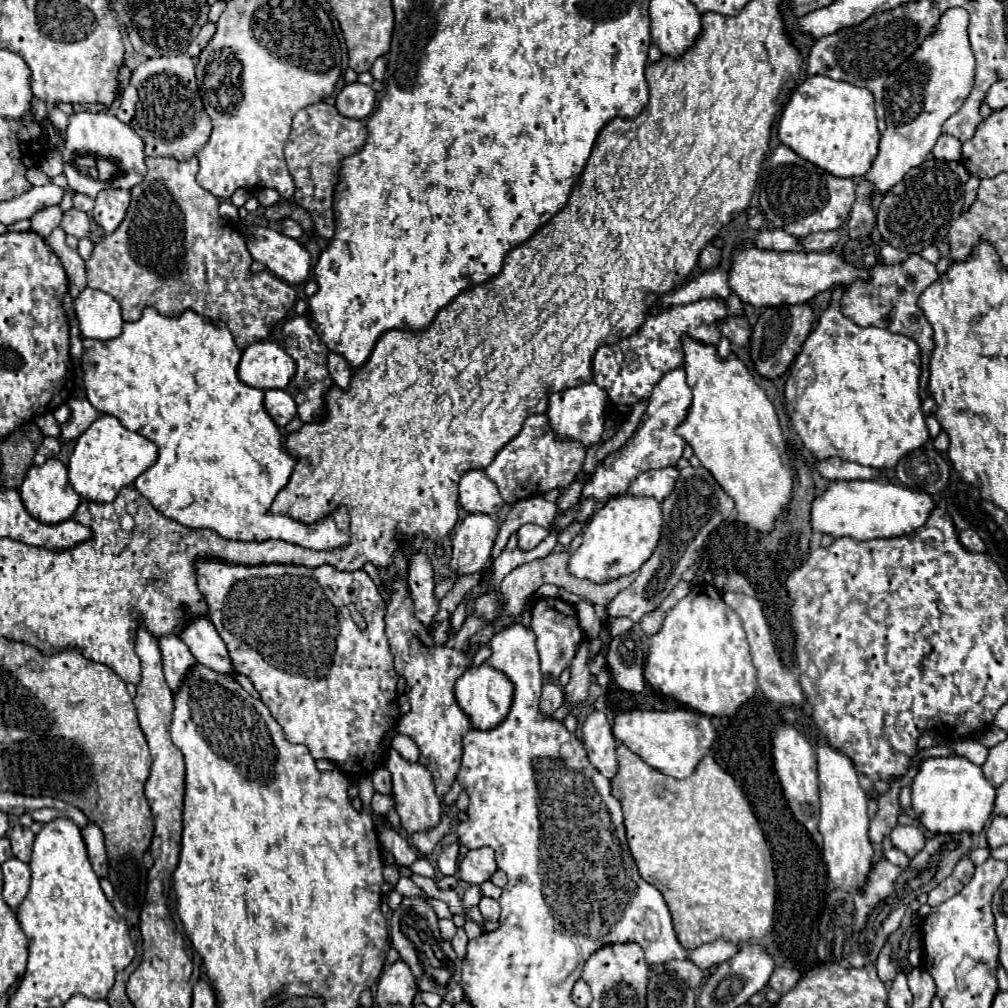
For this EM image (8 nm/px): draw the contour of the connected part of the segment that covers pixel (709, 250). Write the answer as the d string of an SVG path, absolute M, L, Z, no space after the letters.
M713 244L705 246L705 250L703 250L701 256L699 256L699 264L701 264L701 270L711 270L711 268L715 268L715 266L719 264L719 248L713 246Z

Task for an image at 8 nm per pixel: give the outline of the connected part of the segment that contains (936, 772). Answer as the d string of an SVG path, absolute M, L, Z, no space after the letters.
M953 756L953 758L927 758L919 768L919 774L915 776L915 782L911 786L911 798L913 798L913 812L931 834L957 834L957 832L979 834L985 828L989 816L993 814L997 792L985 780L979 766L975 766L963 756L957 758Z

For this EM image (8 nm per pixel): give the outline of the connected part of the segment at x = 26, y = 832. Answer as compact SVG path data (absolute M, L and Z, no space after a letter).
M15 824L15 826L9 830L7 836L9 836L9 840L11 840L13 856L19 858L21 862L29 862L35 834L33 834L29 828L23 828L21 824Z

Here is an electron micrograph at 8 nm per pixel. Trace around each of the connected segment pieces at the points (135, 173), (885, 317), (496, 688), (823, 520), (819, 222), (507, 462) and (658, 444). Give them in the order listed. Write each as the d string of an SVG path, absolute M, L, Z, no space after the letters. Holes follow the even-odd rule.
M77 112L71 114L69 118L69 126L67 126L67 140L65 140L65 148L63 148L63 164L65 164L65 178L69 182L69 188L73 192L79 194L87 194L87 196L97 196L101 190L107 188L121 188L121 190L131 190L133 186L141 184L145 172L147 172L147 164L145 164L145 142L141 140L141 136L129 128L125 122L117 120L117 116L113 112ZM85 154L95 154L101 158L113 158L117 162L117 166L121 168L121 174L117 178L111 178L107 182L95 180L87 174L79 174L75 160L79 156Z
M911 254L903 264L883 266L875 264L871 268L871 280L869 282L855 282L847 288L847 292L841 298L841 312L853 320L857 326L877 326L885 328L895 334L903 334L913 338L919 344L921 350L921 378L919 378L919 394L921 398L927 398L929 392L929 358L933 352L933 328L923 316L921 308L917 306L919 296L927 286L931 286L939 274L935 266L927 260L923 260L917 254Z
M483 662L477 668L469 666L465 670L465 674L457 680L455 698L475 728L489 730L489 728L495 728L507 716L511 700L513 700L513 686L505 674L501 674L499 670L495 670L487 662Z
M847 480L833 482L821 496L813 500L811 526L815 532L831 534L835 538L899 538L909 536L921 528L931 510L933 500L923 492L913 492L899 484L881 484L877 480Z
M779 146L773 150L763 166L759 178L759 204L775 228L803 238L813 232L829 232L841 228L855 202L855 180L837 178L815 164L797 156L791 148Z
M535 414L529 416L523 422L521 432L499 450L495 460L485 468L485 474L497 484L503 500L515 504L523 498L545 494L553 488L567 488L575 480L575 474L581 470L583 460L585 448L581 444L569 440L557 442L547 416Z
M675 368L669 370L653 388L653 394L649 398L647 410L641 418L641 424L637 426L637 432L627 440L625 446L621 446L617 452L609 454L601 466L599 472L595 472L591 484L587 484L581 492L581 498L597 498L601 502L605 502L611 494L619 494L625 492L629 488L629 484L641 474L641 472L649 472L649 470L659 470L659 468L667 468L667 466L675 466L675 462L681 458L687 442L677 436L677 426L681 426L685 422L685 416L689 412L689 404L693 402L693 394L691 388L685 382L685 370L683 368Z

